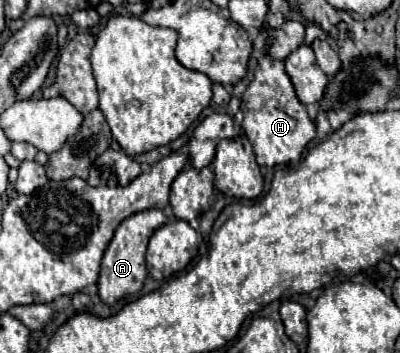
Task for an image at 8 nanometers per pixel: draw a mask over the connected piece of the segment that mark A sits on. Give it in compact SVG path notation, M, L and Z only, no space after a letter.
M150 208L150 210L142 210L136 212L132 216L128 216L126 220L122 220L102 256L100 262L100 278L98 278L98 296L102 304L116 304L118 300L132 296L136 292L142 290L142 284L148 276L146 272L146 262L144 262L144 254L146 254L146 246L150 236L154 234L154 230L158 230L160 226L168 224L172 218L164 214L164 210L158 208Z

